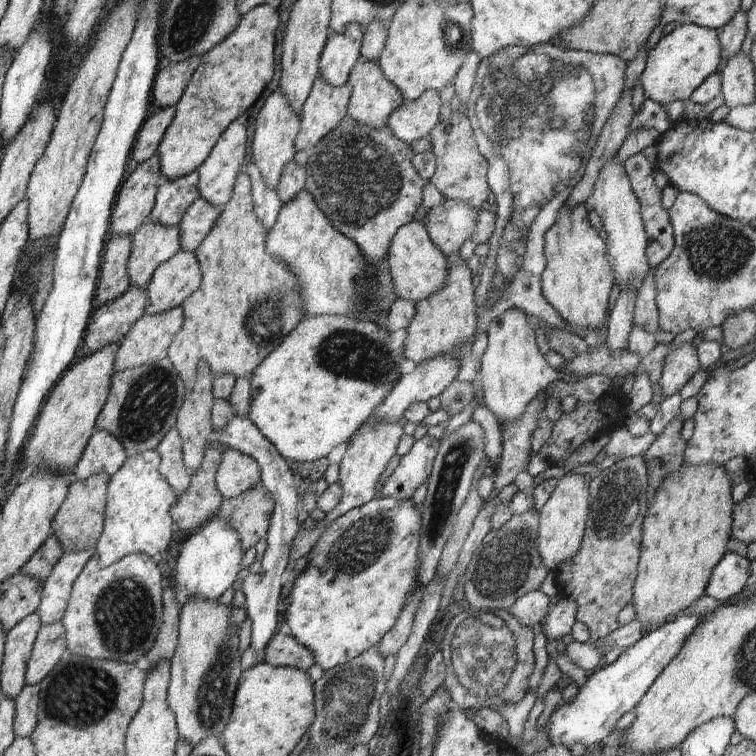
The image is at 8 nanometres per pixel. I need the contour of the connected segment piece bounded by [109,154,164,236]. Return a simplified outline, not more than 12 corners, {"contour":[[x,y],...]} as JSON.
{"contour":[[158,154],[121,184],[111,234],[134,235],[163,179]]}

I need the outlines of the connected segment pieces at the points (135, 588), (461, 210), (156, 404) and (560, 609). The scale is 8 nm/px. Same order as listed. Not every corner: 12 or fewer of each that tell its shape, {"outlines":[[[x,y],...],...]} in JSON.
{"outlines":[[[96,554],[62,616],[70,654],[136,663],[156,641],[163,566]],[[446,199],[423,226],[448,257],[477,232],[470,204]],[[168,358],[115,372],[95,429],[127,456],[176,427],[184,384]],[[561,597],[545,618],[542,633],[560,642],[571,635],[578,606]]]}

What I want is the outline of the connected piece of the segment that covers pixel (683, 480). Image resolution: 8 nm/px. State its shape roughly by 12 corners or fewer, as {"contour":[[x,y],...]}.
{"contour":[[723,466],[668,476],[643,518],[643,631],[705,595],[731,538]]}

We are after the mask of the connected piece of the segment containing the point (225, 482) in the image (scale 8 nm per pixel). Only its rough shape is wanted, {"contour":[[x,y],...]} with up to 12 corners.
{"contour":[[229,448],[216,487],[233,499],[261,483],[254,458]]}

